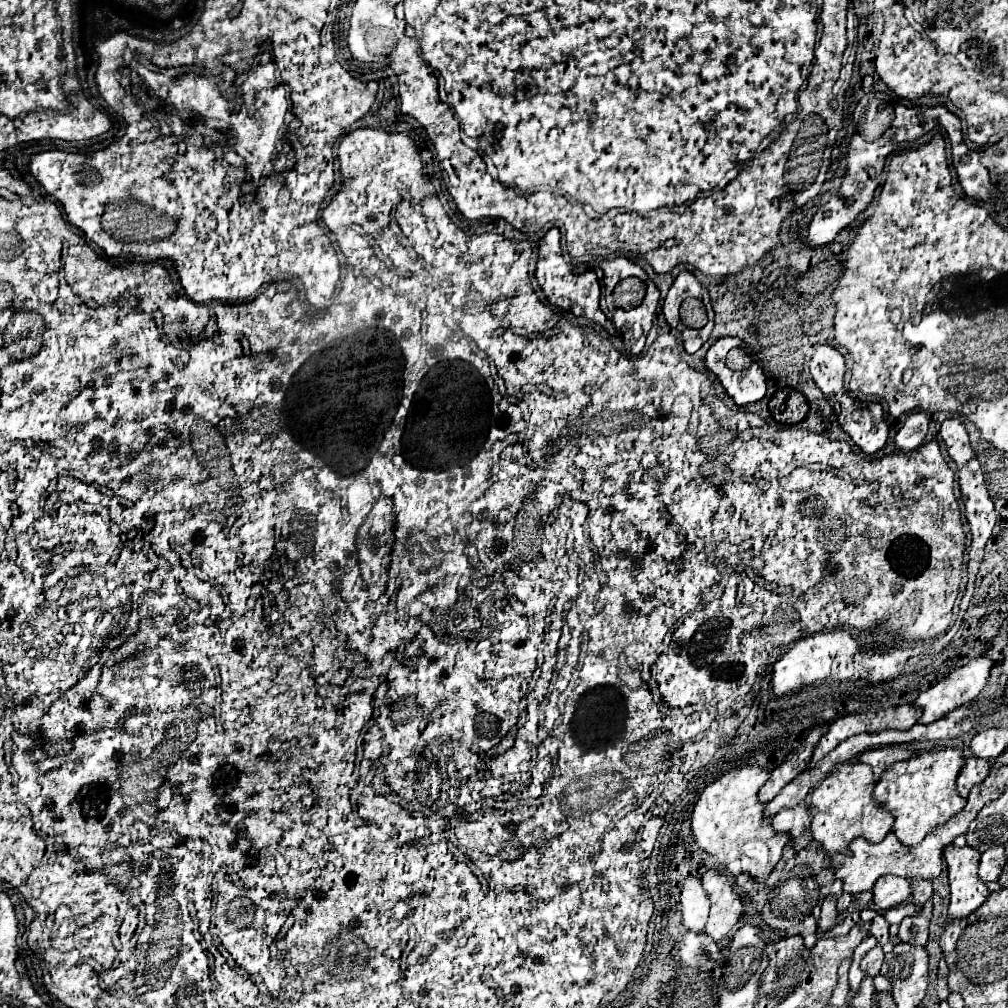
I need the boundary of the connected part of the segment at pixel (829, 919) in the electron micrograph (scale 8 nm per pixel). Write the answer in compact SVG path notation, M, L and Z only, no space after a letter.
M828 895L822 903L822 913L820 913L820 919L818 919L818 929L824 933L828 929L832 929L836 923L836 897Z

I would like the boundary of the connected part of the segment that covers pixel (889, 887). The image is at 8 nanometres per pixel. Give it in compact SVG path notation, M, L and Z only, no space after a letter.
M884 875L874 883L872 895L874 895L874 905L880 911L886 911L906 903L906 899L912 895L912 883L902 877Z

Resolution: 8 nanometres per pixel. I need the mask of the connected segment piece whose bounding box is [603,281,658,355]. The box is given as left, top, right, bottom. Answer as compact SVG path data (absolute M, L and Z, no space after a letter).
M644 281L646 283L646 293L640 301L640 305L632 307L632 309L610 309L612 313L612 321L605 321L604 328L612 335L618 335L624 341L624 347L630 353L640 353L646 341L646 335L652 327L652 319L654 319L654 311L658 305L658 289L652 285L652 281Z

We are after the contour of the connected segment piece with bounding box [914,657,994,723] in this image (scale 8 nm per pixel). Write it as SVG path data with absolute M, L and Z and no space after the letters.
M978 657L958 667L948 677L938 681L934 687L918 695L918 699L914 701L914 707L922 709L922 717L918 719L918 723L938 721L956 707L972 701L986 685L992 665L992 659Z

